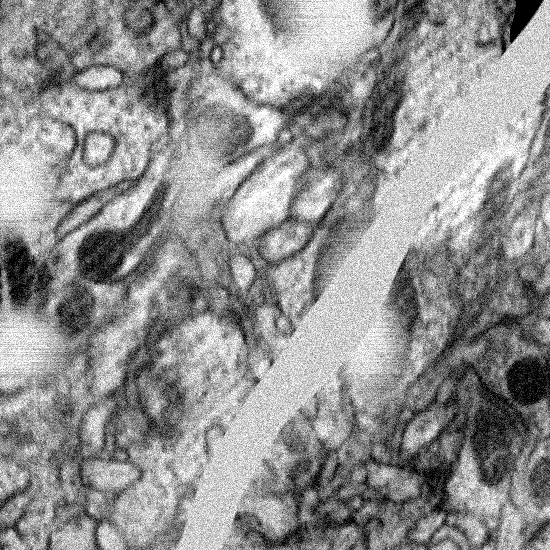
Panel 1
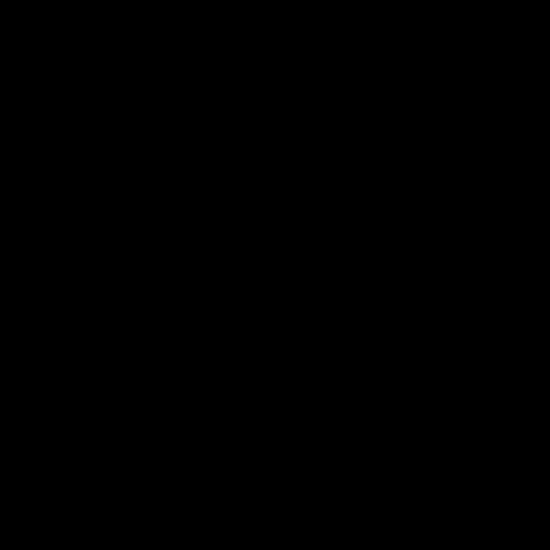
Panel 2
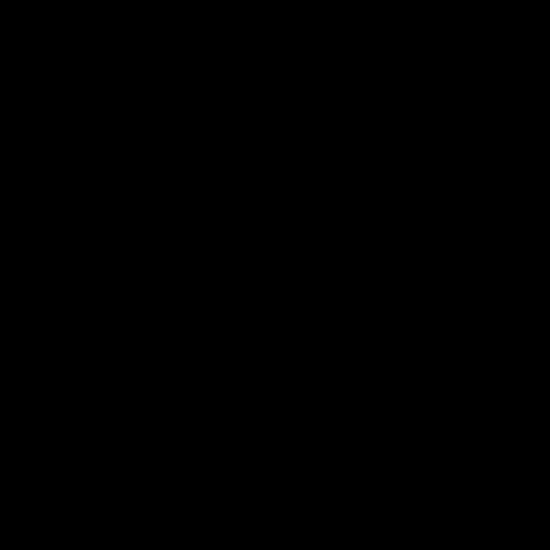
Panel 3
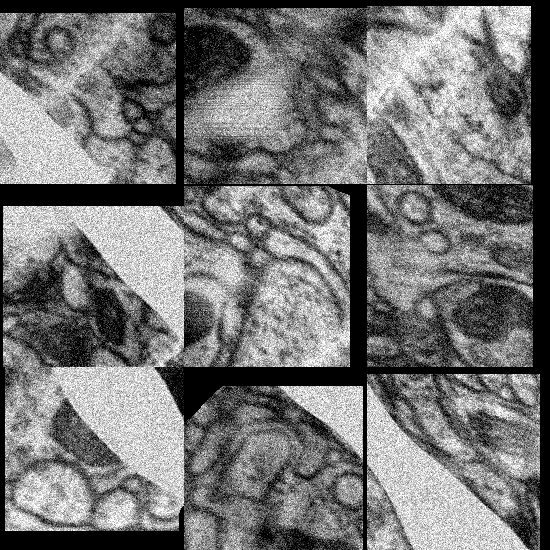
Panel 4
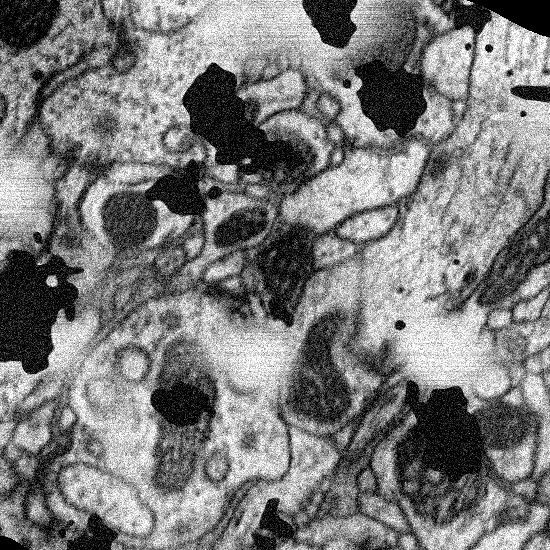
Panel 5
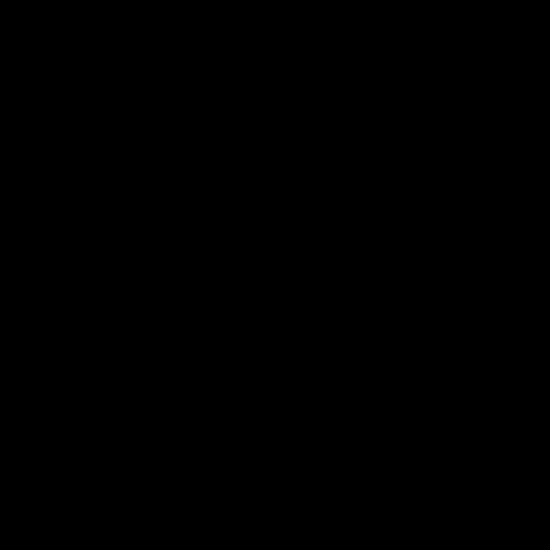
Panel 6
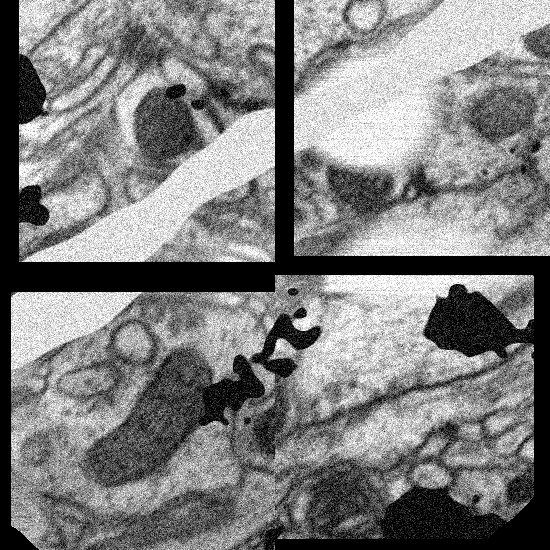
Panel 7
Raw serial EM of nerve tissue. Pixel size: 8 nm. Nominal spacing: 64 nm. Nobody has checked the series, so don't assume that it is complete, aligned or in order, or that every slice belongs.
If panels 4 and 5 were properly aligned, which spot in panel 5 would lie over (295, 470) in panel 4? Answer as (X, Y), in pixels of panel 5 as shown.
(100, 456)

